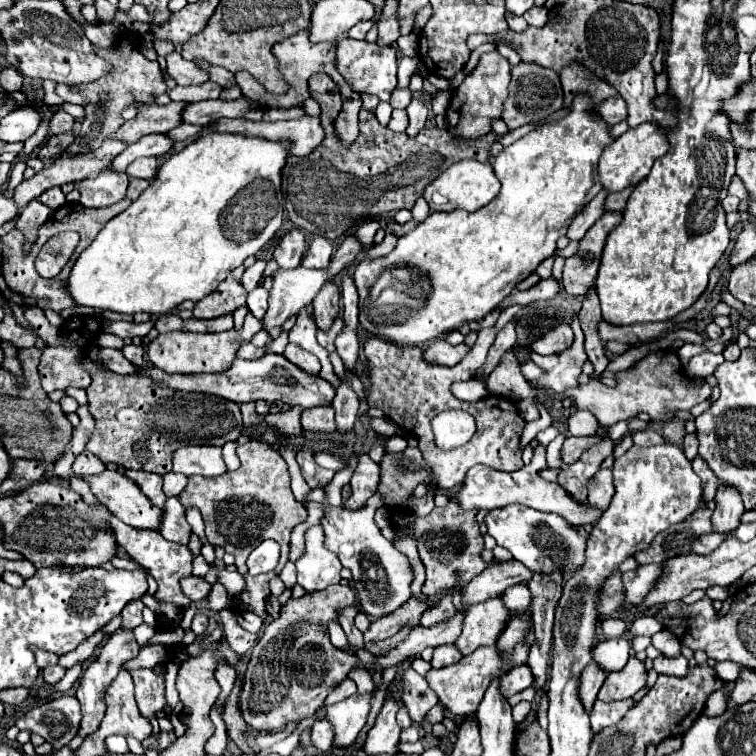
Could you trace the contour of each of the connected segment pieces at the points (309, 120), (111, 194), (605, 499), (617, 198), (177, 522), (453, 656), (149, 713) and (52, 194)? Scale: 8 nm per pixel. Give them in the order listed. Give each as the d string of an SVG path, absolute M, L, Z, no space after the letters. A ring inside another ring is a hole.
M302 116L298 120L288 122L250 122L250 120L218 120L212 124L214 132L242 132L264 136L270 140L290 140L290 154L294 156L308 156L320 142L324 140L324 128L320 118Z
M102 170L94 178L80 182L80 204L86 208L104 208L126 196L128 176L124 172Z
M604 470L596 472L594 478L590 478L588 482L588 502L594 508L606 510L608 502L612 500L614 494L614 482L612 482L612 470Z
M634 186L632 188L626 188L626 190L622 190L622 192L614 192L614 194L608 194L606 196L606 202L604 202L604 210L606 212L622 212L624 210L624 206L626 206L626 200L628 200L628 196L632 194L632 190L634 190Z
M168 498L164 504L164 520L160 526L160 534L176 544L188 544L190 542L190 524L184 518L184 506L180 500Z
M444 644L434 648L434 658L432 658L432 668L444 668L450 664L460 662L462 654L460 650L456 650L456 644Z
M138 668L132 670L132 680L136 686L136 700L140 706L140 712L150 718L152 726L154 726L154 734L160 732L158 728L158 720L156 720L156 712L160 712L166 704L166 696L164 696L164 678L158 676L154 670L146 670L146 668Z
M56 186L56 188L50 188L50 190L46 190L40 198L38 198L42 204L46 204L48 208L52 208L52 210L58 210L60 206L64 206L64 202L66 202L66 196L62 194L62 190Z

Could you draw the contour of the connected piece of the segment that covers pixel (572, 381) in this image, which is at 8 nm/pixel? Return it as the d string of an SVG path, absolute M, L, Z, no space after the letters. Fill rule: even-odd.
M573 312L571 328L574 331L574 344L552 356L540 356L536 352L530 352L530 360L544 370L544 376L536 380L528 380L532 388L546 388L548 392L564 392L566 388L578 386L578 376L582 372L582 366L586 362L586 352L584 350L584 334L577 313Z

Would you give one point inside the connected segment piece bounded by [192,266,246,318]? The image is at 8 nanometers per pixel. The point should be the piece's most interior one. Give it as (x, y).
(229, 295)

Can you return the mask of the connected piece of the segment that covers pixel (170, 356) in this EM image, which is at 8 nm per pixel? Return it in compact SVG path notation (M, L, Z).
M248 312L240 330L232 328L232 330L214 332L214 334L196 334L196 332L160 334L156 340L148 344L148 358L156 368L164 370L166 374L204 374L204 372L218 374L222 370L228 370L228 366L232 366L232 362L236 360L238 348L244 342L250 342L258 330L260 330L260 322Z

